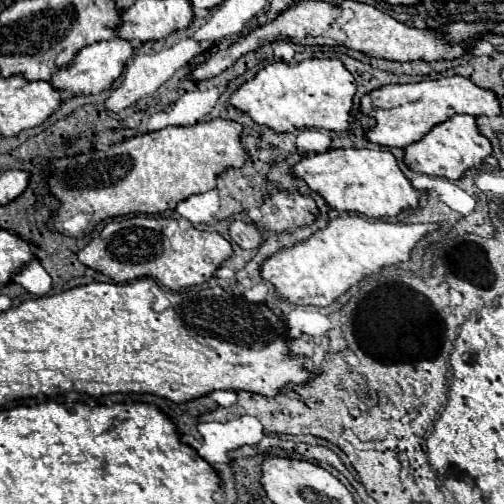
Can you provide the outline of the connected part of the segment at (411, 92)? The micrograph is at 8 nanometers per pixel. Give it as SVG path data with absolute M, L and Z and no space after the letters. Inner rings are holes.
M450 76L418 84L392 84L372 90L360 98L360 112L374 118L376 124L364 132L364 138L378 146L406 148L420 140L434 124L448 120L452 114L496 116L500 112L494 92L486 92L462 76Z

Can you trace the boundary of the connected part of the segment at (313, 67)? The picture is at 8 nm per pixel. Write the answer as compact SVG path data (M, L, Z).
M304 60L298 66L284 62L268 64L252 80L244 82L228 98L228 106L234 106L248 114L256 124L274 132L294 132L302 128L322 128L330 132L342 132L350 126L350 106L356 92L356 80L344 68L340 60Z

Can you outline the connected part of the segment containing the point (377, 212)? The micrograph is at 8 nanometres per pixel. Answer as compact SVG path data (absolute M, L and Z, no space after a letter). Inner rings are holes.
M328 150L304 156L292 166L292 176L304 180L330 208L338 212L358 212L372 220L398 216L404 210L416 208L420 196L400 172L396 158L388 150Z

